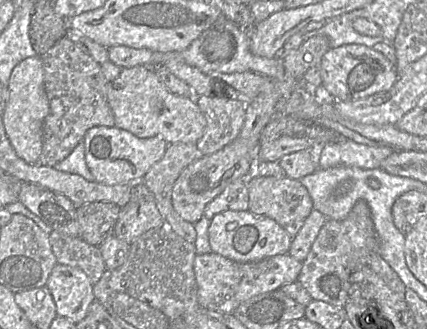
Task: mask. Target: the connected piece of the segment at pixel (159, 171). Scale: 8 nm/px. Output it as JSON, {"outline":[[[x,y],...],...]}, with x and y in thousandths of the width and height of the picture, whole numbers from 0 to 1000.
{"outline":[[[393,438],[377,486],[337,532],[335,556],[358,590],[368,629],[391,681],[426,726],[454,739],[459,699],[452,678],[429,669],[403,623],[403,574],[424,523],[466,477],[457,438]]]}

